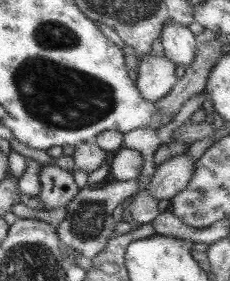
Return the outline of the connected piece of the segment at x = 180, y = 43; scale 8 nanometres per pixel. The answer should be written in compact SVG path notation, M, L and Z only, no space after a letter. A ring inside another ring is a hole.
M165 22L159 38L162 42L164 56L174 63L175 67L187 69L193 63L197 42L187 26Z

